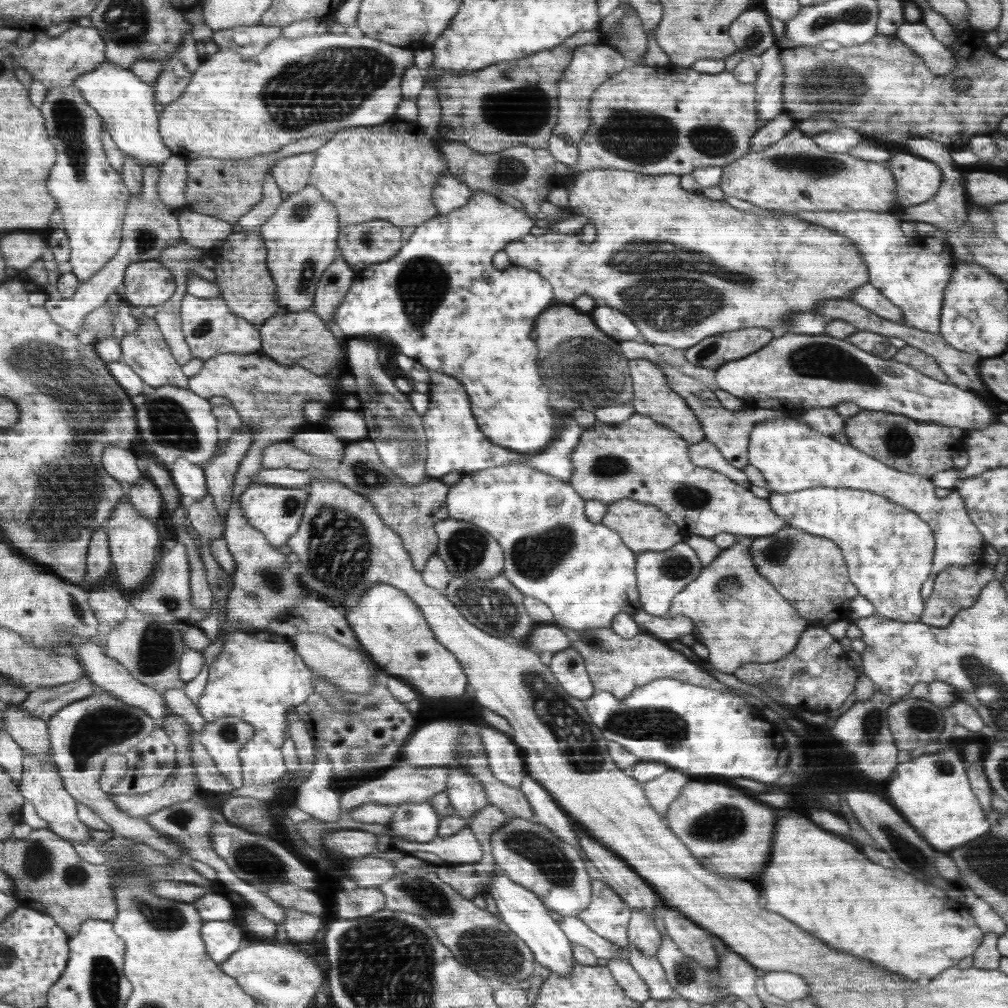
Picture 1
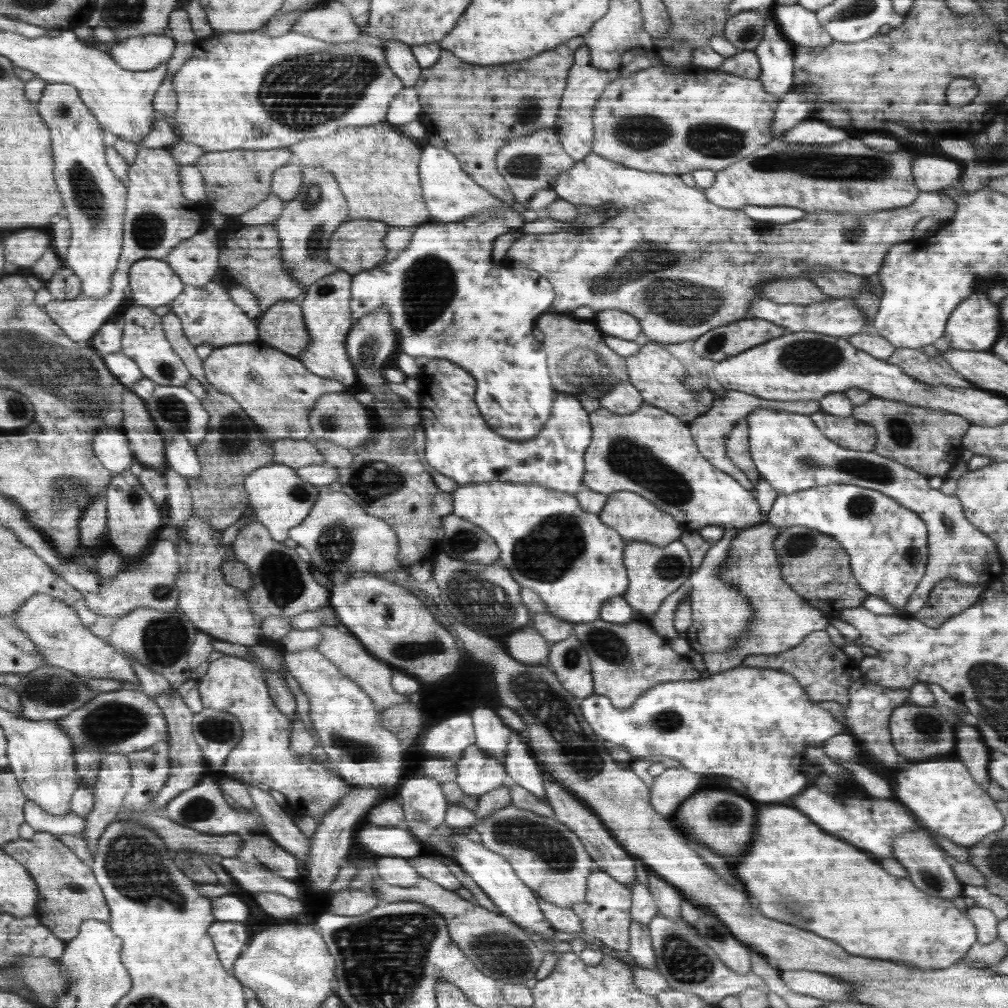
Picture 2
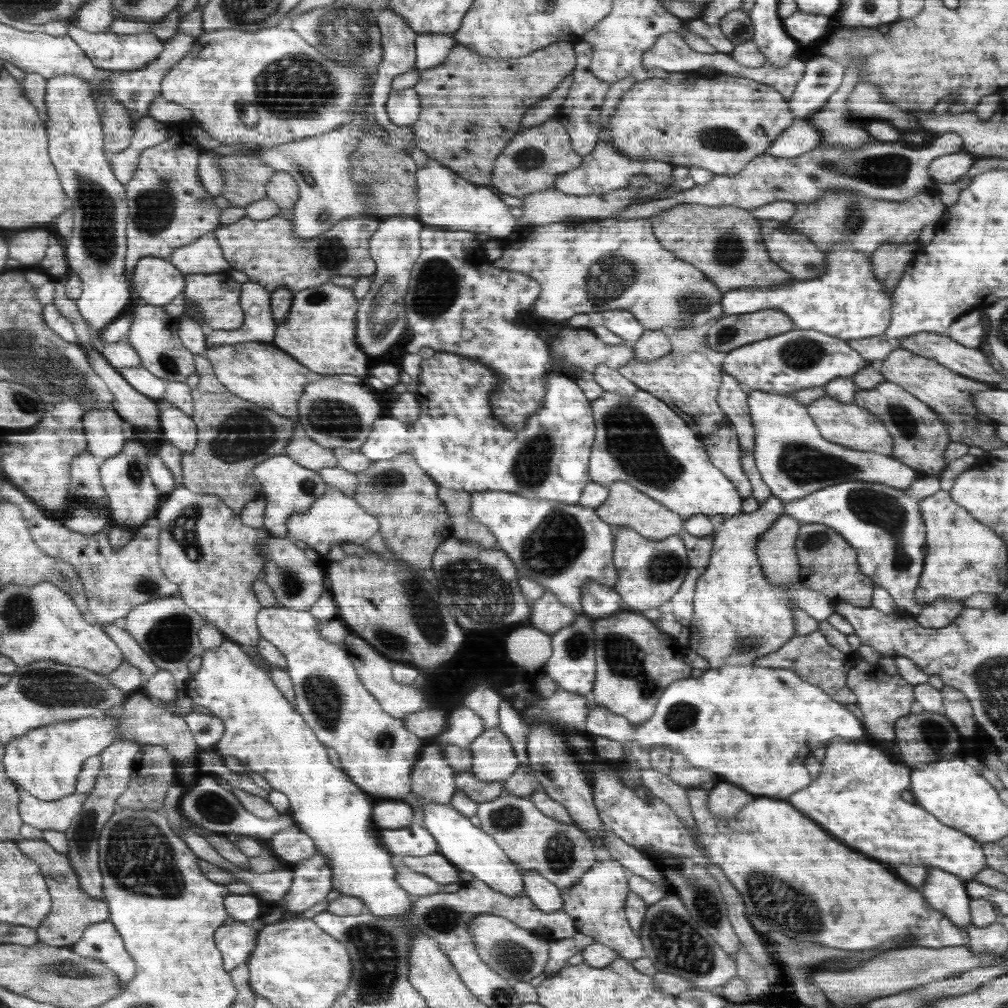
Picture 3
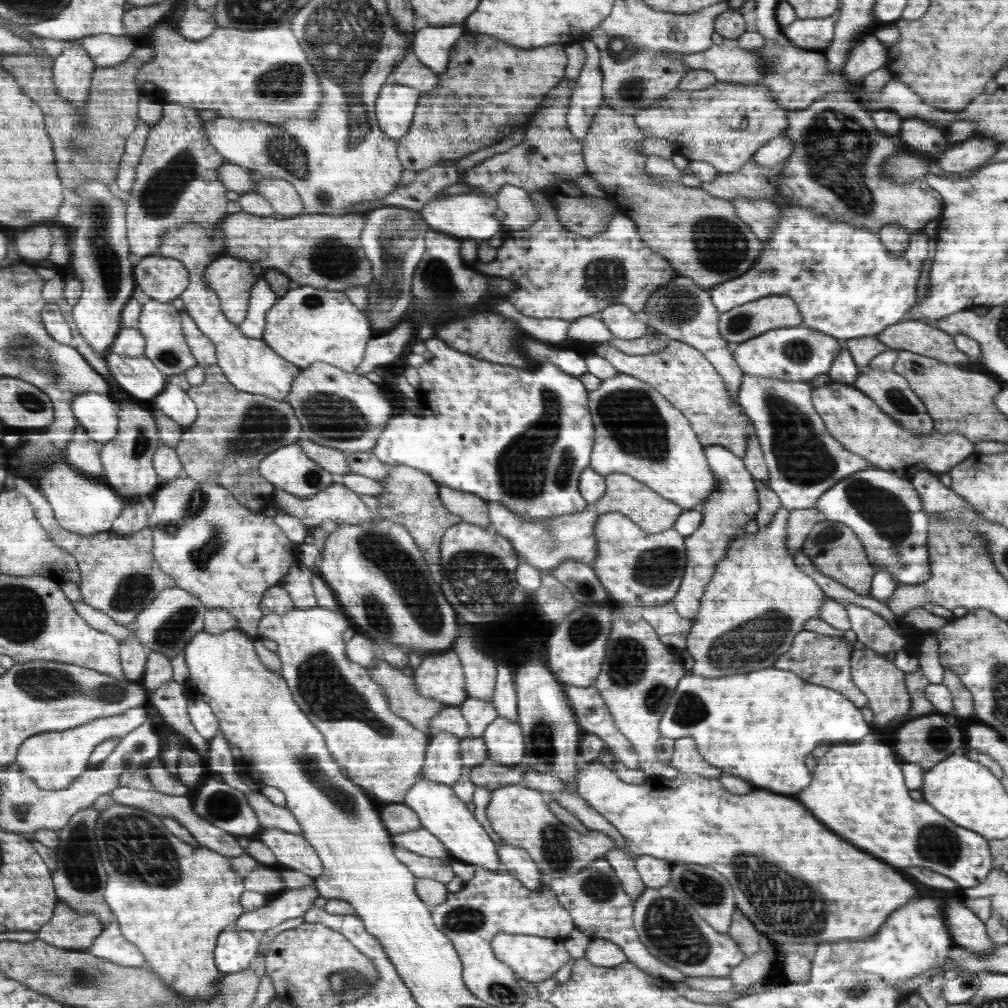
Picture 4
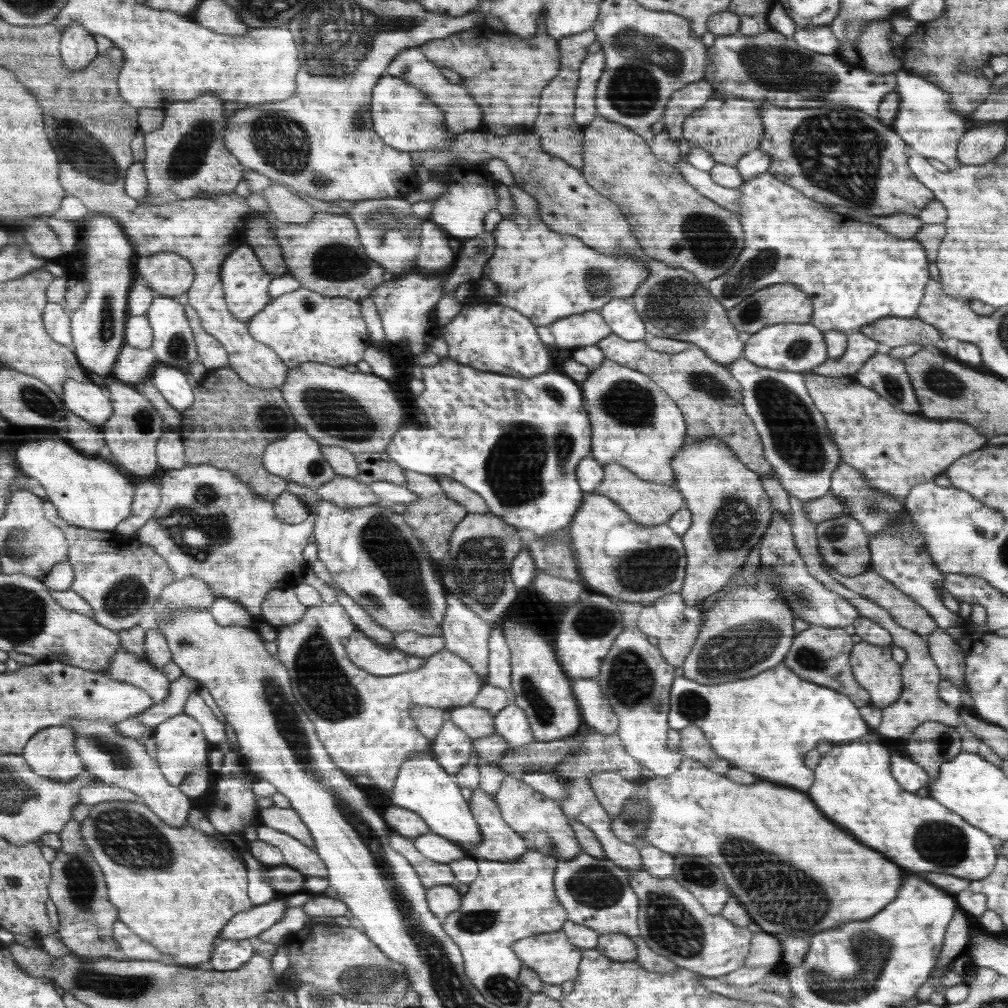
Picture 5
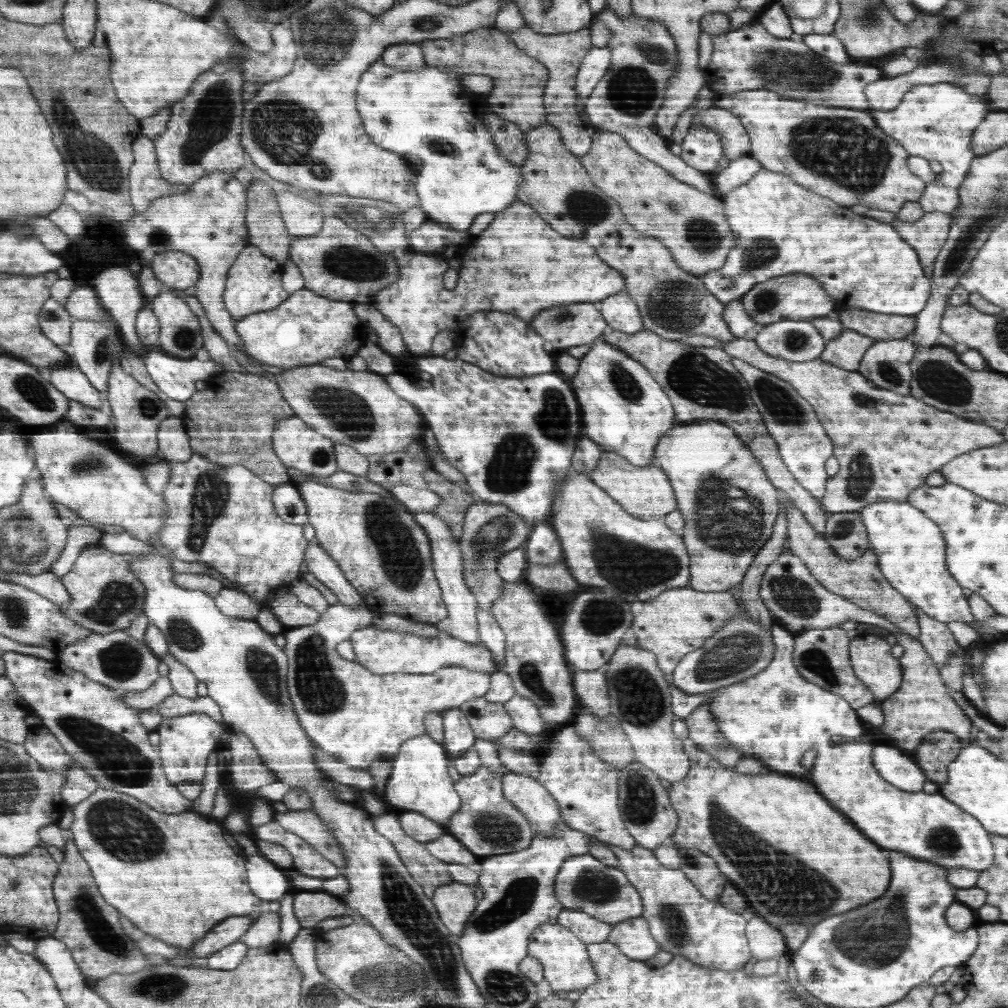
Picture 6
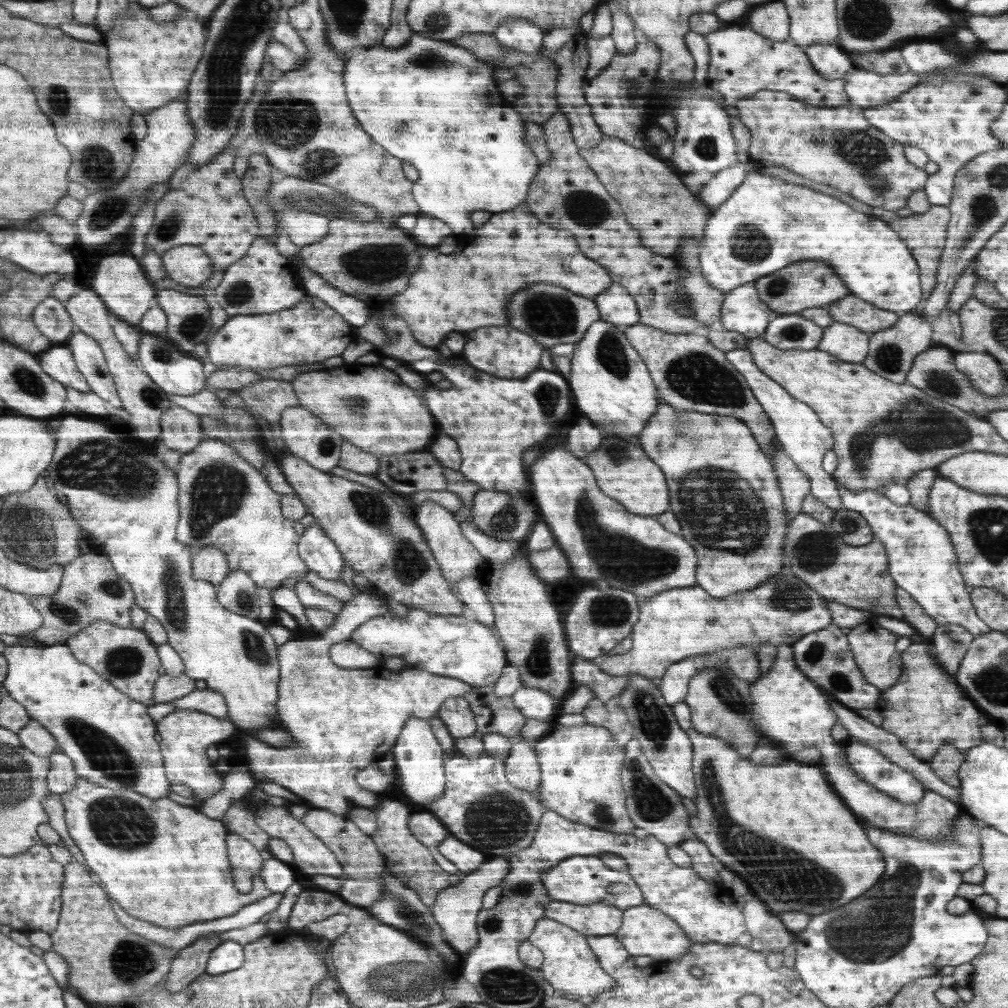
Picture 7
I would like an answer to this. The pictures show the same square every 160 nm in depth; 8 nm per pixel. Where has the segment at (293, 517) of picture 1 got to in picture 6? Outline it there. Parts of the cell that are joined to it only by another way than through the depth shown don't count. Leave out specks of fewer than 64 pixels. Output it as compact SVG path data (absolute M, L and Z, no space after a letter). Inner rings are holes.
M295 414L278 422L278 428L273 433L275 451L291 472L303 472L306 475L324 480L339 471L335 444L330 438L326 438L316 429L305 423Z

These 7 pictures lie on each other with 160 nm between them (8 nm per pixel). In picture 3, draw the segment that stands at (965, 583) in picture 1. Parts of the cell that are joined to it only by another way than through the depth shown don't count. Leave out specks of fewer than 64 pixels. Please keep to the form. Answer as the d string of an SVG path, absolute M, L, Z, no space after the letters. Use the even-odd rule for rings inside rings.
M939 598L936 602L929 603L914 618L920 626L939 629L950 625L959 617L959 614L965 610L963 602L964 600Z

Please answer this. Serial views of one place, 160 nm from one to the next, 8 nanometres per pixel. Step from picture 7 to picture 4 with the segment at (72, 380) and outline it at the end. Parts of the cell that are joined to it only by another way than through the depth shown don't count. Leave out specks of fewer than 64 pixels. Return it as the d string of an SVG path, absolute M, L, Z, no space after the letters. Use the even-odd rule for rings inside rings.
M83 392L76 394L71 406L78 424L82 425L86 434L101 446L110 442L117 433L119 418L119 401L109 394Z

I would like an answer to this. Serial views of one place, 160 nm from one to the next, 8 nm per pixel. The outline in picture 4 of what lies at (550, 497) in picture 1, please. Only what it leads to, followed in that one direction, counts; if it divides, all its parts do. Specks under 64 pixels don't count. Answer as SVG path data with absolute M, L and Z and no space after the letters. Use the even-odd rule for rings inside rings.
M487 503L487 506L492 531L512 542L516 553L528 564L534 565L542 575L551 575L551 570L564 561L577 560L587 565L591 565L595 561L597 553L595 524L599 513L591 506L582 512L551 516L544 520L541 518L525 520L525 518L521 518L521 514L512 512L500 503Z

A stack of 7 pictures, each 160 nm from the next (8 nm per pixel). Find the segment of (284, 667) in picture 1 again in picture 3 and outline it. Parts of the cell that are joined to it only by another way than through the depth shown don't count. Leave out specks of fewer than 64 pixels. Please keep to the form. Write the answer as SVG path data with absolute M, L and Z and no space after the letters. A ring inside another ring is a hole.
M225 638L222 645L214 650L203 651L201 656L200 670L190 675L182 689L194 705L222 719L226 730L215 747L216 752L222 758L236 758L245 768L248 767L268 781L274 790L286 794L290 816L299 830L310 835L315 847L329 860L327 864L331 866L332 874L336 874L336 882L332 882L332 888L338 890L341 896L359 898L374 916L397 918L407 914L413 906L413 897L397 881L396 870L390 862L390 851L378 848L380 842L372 826L372 804L366 794L350 780L350 776L346 776L346 772L332 766L326 748L316 740L303 716L290 706L268 672L252 660L244 645Z

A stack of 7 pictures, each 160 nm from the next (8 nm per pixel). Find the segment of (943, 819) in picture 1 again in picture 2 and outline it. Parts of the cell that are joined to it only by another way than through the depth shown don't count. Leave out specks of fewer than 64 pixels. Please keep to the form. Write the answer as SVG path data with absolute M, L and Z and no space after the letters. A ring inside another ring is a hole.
M948 756L950 760L926 759L926 762L914 762L913 766L902 770L894 779L896 784L896 796L898 802L902 803L919 821L924 822L923 826L930 835L944 836L954 844L965 847L973 846L988 834L1000 831L1004 826L1003 814L996 808L995 800L980 786L968 773L966 766L958 759L952 760L954 756Z

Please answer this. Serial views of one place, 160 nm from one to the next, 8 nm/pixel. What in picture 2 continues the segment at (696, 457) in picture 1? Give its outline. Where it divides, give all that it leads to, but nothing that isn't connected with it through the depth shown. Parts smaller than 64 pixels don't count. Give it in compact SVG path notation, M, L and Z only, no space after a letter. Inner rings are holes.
M727 389L725 396L721 396L719 400L715 400L714 404L711 406L711 409L702 416L695 418L691 422L690 428L691 433L694 435L695 442L699 447L699 450L703 457L707 459L708 462L711 462L714 466L719 467L720 470L726 472L726 474L731 475L732 478L735 478L739 483L741 483L748 490L755 488L755 484L747 477L747 474L744 474L743 470L740 470L739 467L735 465L732 458L727 454L727 440L729 440L729 434L733 432L733 428L741 418L746 418L753 410L763 408L768 410L777 410L777 411L788 411L798 414L805 414L810 416L812 413L818 412L821 410L819 401L779 401L779 400L768 400L765 398L755 397L751 394L734 391Z

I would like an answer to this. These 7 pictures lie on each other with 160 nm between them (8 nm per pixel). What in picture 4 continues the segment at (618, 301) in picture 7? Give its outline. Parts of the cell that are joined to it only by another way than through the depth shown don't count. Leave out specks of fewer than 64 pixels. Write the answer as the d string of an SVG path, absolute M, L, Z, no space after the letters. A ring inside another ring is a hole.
M626 305L608 306L601 314L594 314L594 316L602 318L616 338L634 340L648 334L648 326L642 314L632 312Z

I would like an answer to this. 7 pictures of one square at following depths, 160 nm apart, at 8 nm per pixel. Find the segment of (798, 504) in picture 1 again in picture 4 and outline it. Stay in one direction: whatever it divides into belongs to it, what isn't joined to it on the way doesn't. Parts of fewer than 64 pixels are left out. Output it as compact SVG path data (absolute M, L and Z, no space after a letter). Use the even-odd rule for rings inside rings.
M868 467L850 474L844 480L838 481L827 490L814 507L825 514L825 520L844 523L849 526L863 543L872 566L882 567L892 575L900 585L919 585L932 577L930 561L930 545L928 544L930 517L923 510L923 496L915 489L909 479L902 478L890 471Z

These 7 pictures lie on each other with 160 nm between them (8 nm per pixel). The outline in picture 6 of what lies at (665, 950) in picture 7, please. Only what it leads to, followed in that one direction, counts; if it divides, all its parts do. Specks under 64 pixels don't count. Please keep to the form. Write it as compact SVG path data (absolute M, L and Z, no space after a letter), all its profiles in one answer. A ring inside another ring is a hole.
M640 915L616 923L607 938L628 958L646 961L661 950L649 928L649 922Z

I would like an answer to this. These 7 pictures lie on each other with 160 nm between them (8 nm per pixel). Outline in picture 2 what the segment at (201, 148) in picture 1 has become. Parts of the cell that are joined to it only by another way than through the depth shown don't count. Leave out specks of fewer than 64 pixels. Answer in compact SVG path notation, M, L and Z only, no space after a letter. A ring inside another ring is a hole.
M230 31L228 33L221 32L220 35L212 34L210 37L195 40L195 47L192 58L186 59L184 64L175 72L172 77L172 84L176 91L177 107L174 112L174 120L178 128L173 131L177 136L177 142L192 142L200 148L204 148L207 152L222 150L270 150L274 148L289 147L297 142L311 138L322 138L336 133L346 127L375 125L379 122L386 121L386 114L390 108L390 104L395 97L402 92L405 84L403 79L398 78L394 71L387 64L386 50L383 47L370 45L367 37L359 37L354 42L324 42L318 38L310 38L310 36L302 36L297 32L287 32L282 36L272 36L264 31L246 31L237 33Z

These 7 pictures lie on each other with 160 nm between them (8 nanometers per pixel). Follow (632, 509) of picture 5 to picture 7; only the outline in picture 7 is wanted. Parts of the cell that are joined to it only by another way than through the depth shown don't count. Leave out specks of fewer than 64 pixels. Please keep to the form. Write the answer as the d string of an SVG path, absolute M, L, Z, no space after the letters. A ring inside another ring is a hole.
M616 435L604 436L604 440L584 461L594 472L599 489L614 498L634 514L654 516L668 511L671 504L670 487L663 469L638 445Z

